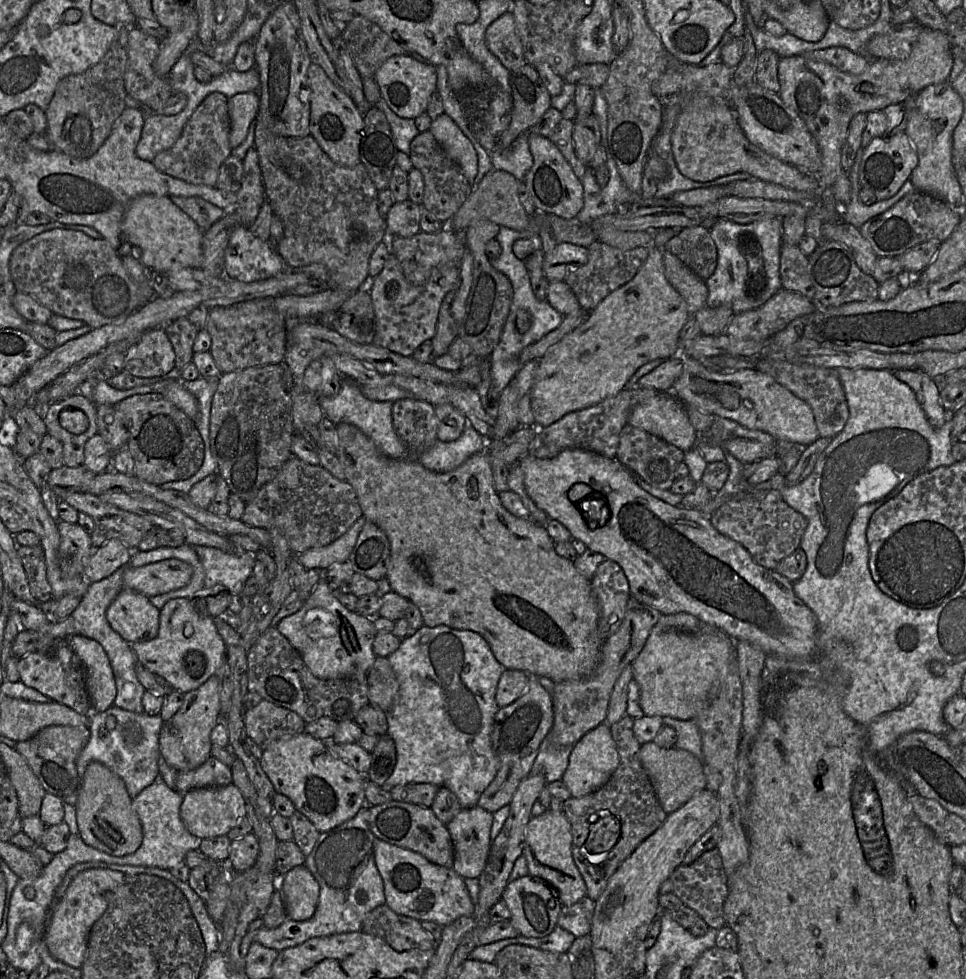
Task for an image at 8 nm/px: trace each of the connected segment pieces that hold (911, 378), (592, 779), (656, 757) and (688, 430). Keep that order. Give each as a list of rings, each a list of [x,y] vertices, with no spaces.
[[[897,369],[892,372],[914,391],[930,425],[935,428],[943,426],[950,413],[941,403],[941,379],[933,379],[922,371],[910,369]]]
[[[606,723],[598,725],[586,733],[574,745],[569,755],[569,763],[561,781],[571,793],[571,797],[579,798],[595,792],[604,786],[619,765],[619,754],[612,738],[610,727]]]
[[[655,742],[641,745],[640,760],[656,797],[667,815],[683,806],[697,792],[706,789],[706,776],[701,761],[691,752],[677,747],[662,748]]]
[[[658,391],[631,410],[628,425],[640,428],[684,452],[694,448],[697,431],[692,426],[685,406],[671,391]]]

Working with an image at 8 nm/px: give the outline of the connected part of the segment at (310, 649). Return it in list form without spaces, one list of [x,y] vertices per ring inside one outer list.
[[[320,580],[301,609],[283,618],[276,628],[299,652],[315,677],[322,680],[366,677],[377,657],[372,650],[377,633],[373,618],[348,610],[328,585]]]

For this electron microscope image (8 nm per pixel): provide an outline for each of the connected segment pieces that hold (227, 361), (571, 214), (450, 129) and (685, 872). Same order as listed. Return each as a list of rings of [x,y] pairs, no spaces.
[[[269,298],[210,308],[205,329],[211,337],[209,352],[222,374],[249,367],[279,364],[284,360],[286,320],[274,309]]]
[[[530,133],[528,143],[534,161],[524,184],[536,211],[555,214],[567,220],[575,219],[584,205],[584,189],[581,180],[577,178],[570,164],[548,137]]]
[[[442,113],[432,121],[429,131],[472,183],[478,173],[478,155],[458,125],[446,113]]]
[[[717,847],[704,852],[689,865],[681,864],[669,878],[673,893],[683,904],[695,910],[710,928],[719,930],[726,925],[723,905],[728,895],[727,875]]]

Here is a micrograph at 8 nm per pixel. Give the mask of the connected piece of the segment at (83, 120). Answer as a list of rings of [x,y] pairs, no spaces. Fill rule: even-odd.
[[[119,28],[117,39],[98,63],[82,74],[67,76],[58,83],[45,111],[46,136],[52,149],[74,158],[86,159],[94,155],[110,135],[115,121],[127,107],[125,68],[128,28]]]

